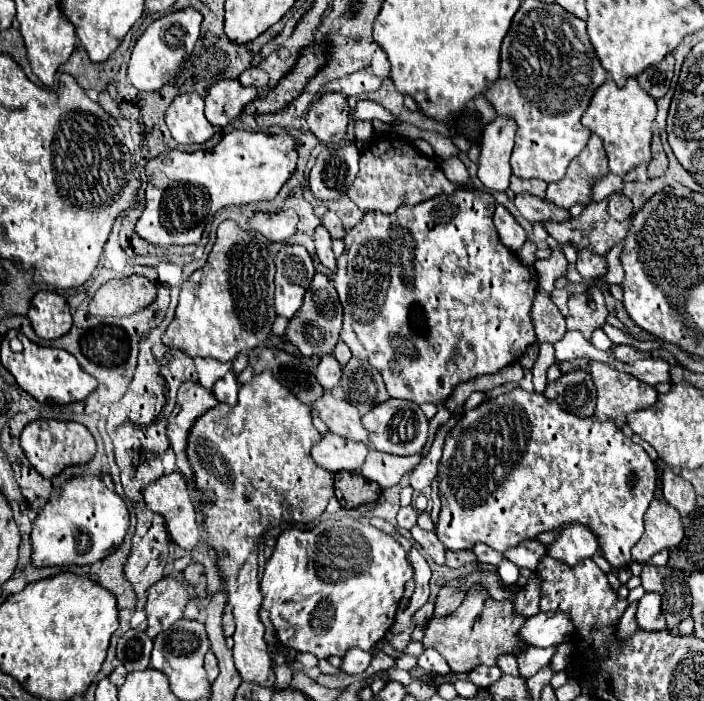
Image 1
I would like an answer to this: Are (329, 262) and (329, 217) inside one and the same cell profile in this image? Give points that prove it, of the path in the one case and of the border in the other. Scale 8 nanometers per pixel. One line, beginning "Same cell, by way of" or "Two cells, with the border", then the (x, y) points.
Two cells, with the border (322, 224), (326, 227), (326, 230), (328, 230), (329, 235), (333, 239)

